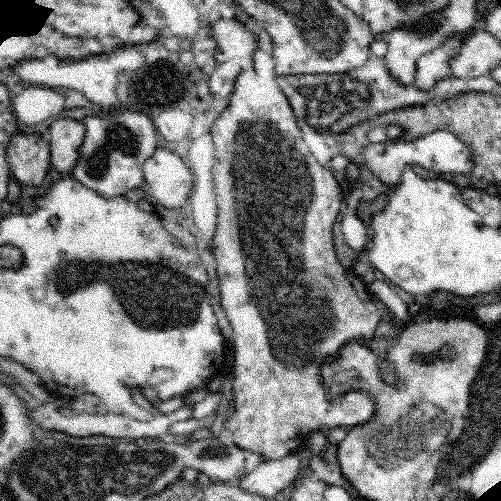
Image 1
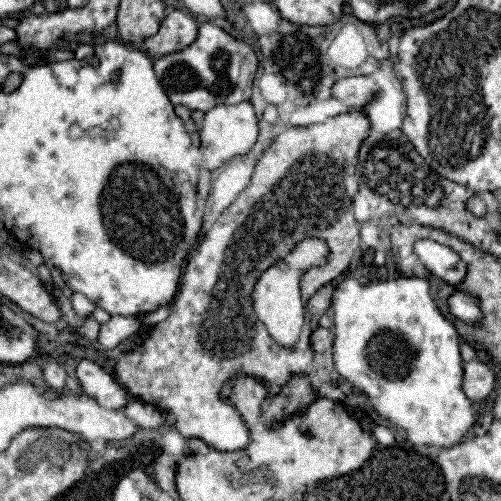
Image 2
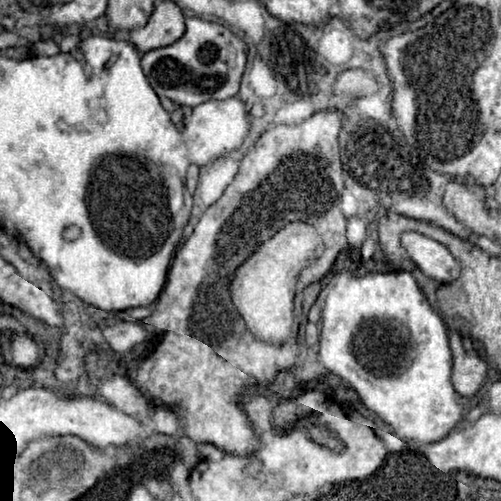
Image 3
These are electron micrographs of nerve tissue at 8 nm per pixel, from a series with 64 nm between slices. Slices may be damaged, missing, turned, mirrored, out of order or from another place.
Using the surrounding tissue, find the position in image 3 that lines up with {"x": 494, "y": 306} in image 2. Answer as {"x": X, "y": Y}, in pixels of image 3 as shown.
{"x": 481, "y": 301}

